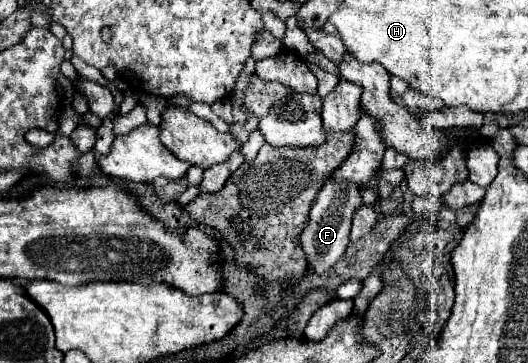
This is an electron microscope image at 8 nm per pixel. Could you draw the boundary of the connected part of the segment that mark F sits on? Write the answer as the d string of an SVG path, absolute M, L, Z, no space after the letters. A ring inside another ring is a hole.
M328 177L328 181L324 181L322 189L318 191L314 205L310 209L310 221L300 235L300 243L308 257L308 267L318 275L326 273L346 251L354 211L362 207L360 193L362 189L356 189L356 185L340 185L340 181L332 181L332 177Z

